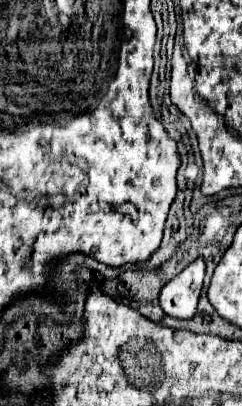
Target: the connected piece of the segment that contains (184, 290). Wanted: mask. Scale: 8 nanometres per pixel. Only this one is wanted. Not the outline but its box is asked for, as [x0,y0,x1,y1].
[160,259,206,319]

